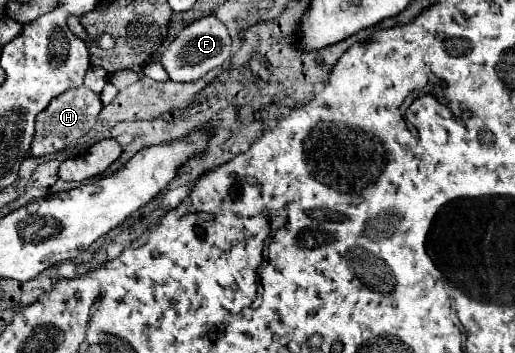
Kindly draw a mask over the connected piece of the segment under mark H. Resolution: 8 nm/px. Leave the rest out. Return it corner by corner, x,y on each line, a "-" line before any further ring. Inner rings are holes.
88,87
68,89
60,97
52,99
48,109
42,111
36,117
36,135
34,135
32,149
30,149
32,155
42,157
42,155
48,155
48,153
56,153
56,151
64,149
68,143
72,143
72,141
80,139
82,135
86,135
94,127
100,109
102,109
100,93
94,93

